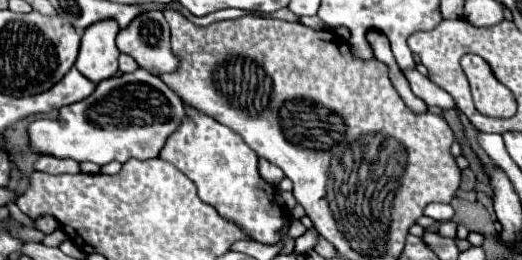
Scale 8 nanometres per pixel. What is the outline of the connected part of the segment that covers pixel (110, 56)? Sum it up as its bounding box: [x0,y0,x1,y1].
[77,20,119,82]

